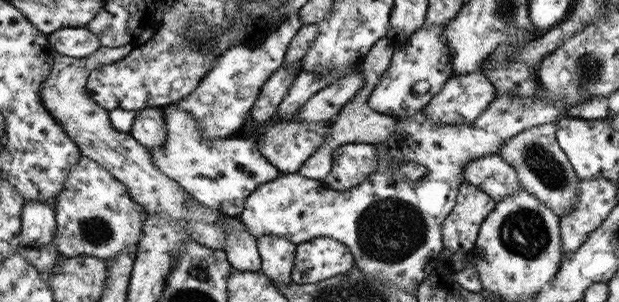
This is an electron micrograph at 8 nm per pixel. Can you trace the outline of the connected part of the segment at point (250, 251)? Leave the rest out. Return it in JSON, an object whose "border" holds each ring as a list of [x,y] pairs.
{"border":[[[227,216],[230,225],[227,244],[224,246],[230,265],[234,271],[261,271],[261,255],[257,248],[257,238],[244,226],[240,217]]]}

